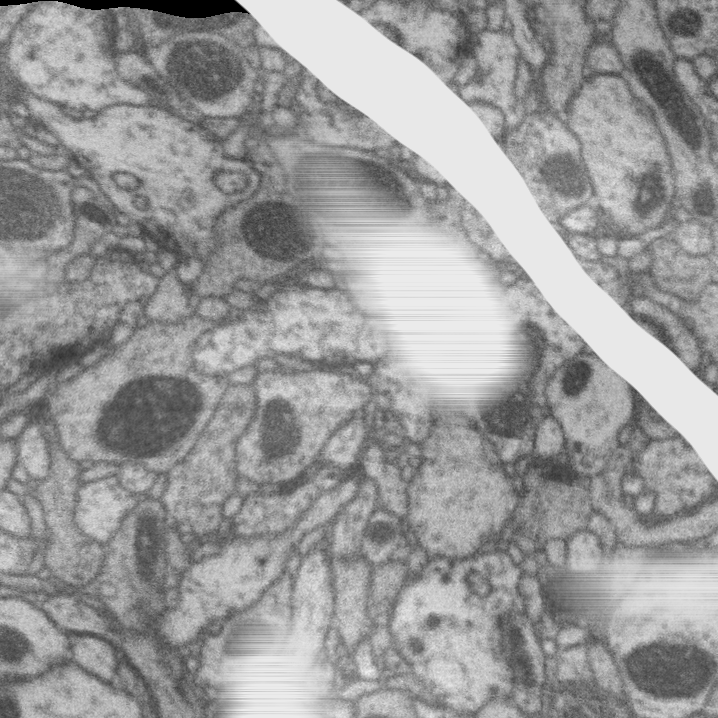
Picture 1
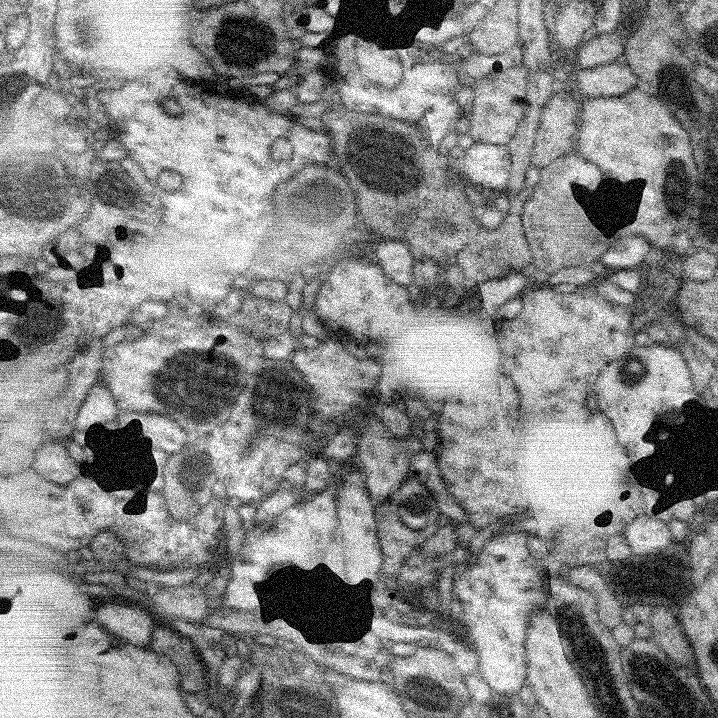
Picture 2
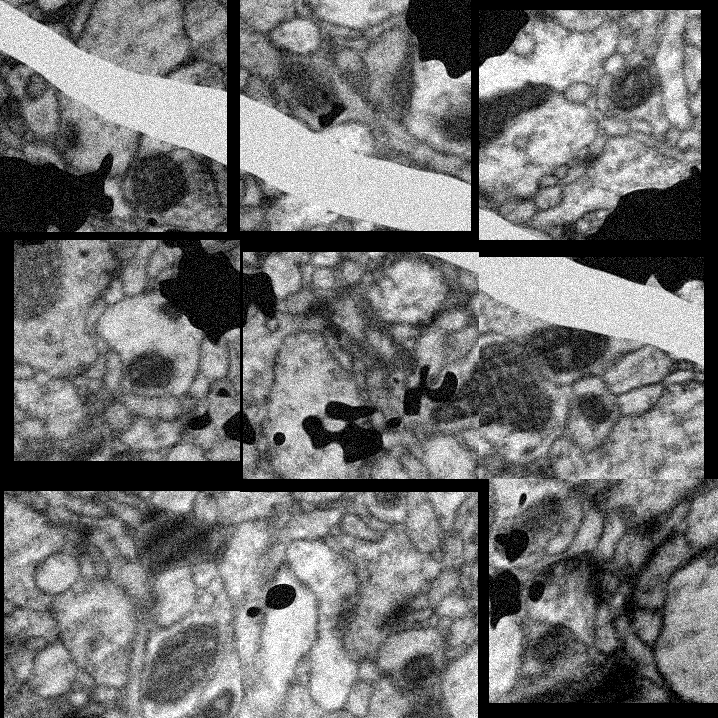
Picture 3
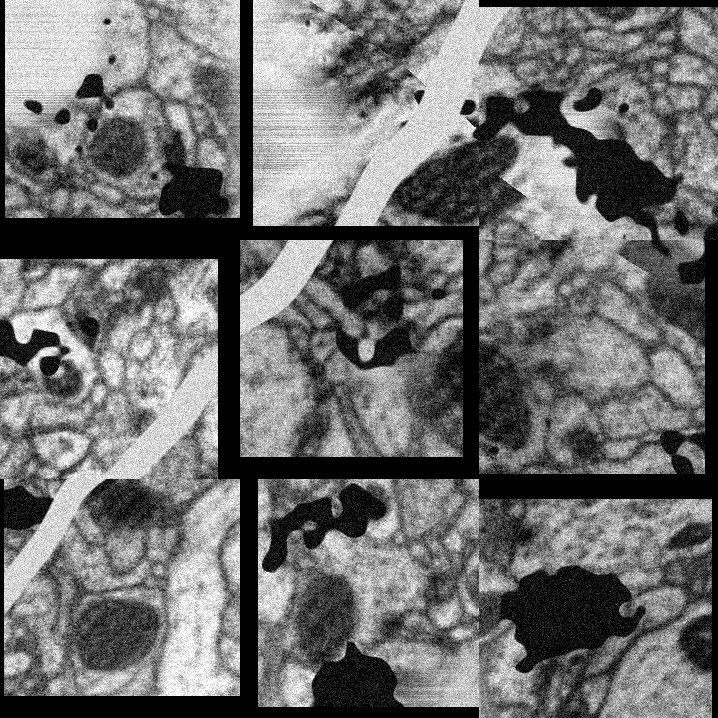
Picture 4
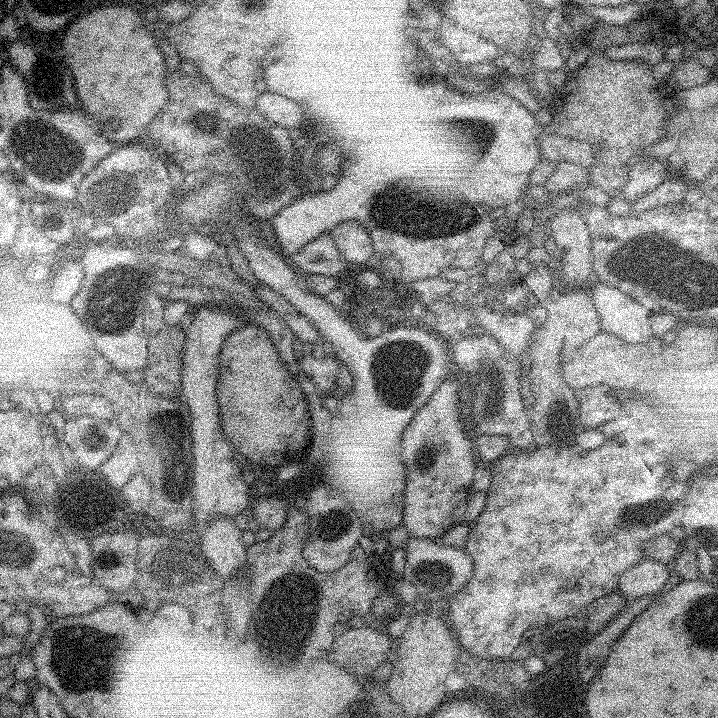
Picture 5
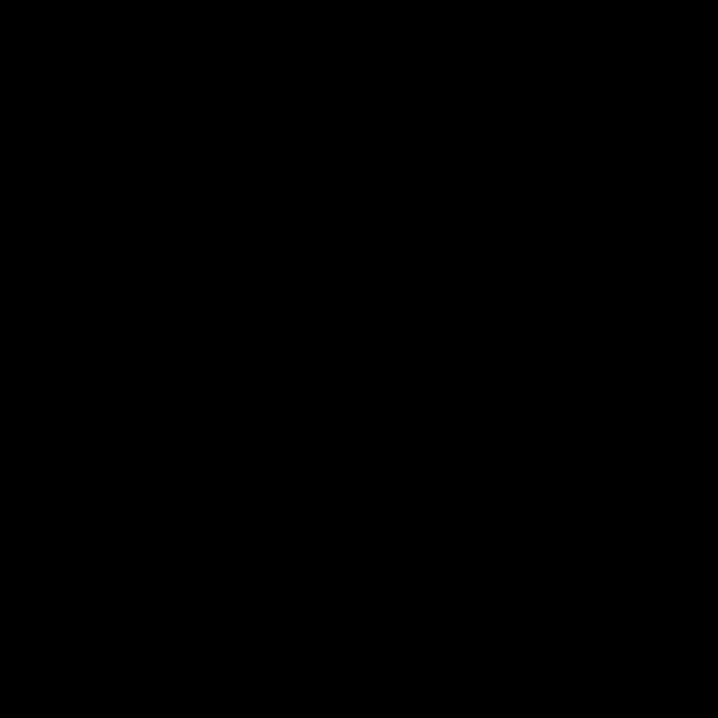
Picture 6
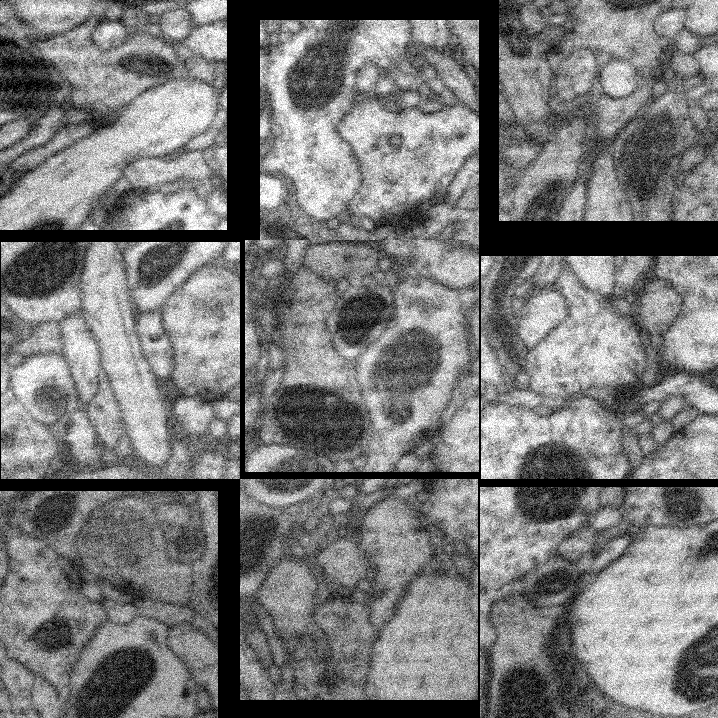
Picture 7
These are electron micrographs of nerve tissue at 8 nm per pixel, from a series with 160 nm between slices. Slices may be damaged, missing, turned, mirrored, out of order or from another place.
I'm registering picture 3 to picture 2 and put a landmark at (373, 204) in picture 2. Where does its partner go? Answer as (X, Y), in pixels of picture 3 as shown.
(398, 111)

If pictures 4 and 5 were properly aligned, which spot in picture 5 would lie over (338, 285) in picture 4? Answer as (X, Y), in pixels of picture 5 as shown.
(338, 305)

